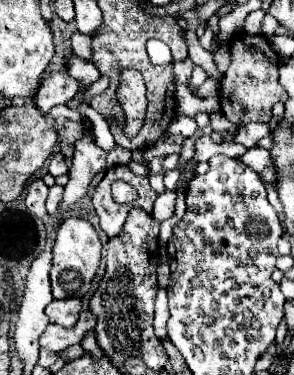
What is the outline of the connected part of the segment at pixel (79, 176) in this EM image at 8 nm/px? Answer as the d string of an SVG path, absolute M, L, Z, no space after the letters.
M84 126L84 136L74 146L74 158L68 170L68 184L64 186L64 196L60 202L60 212L70 210L86 192L96 174L106 170L106 154L94 144L92 132Z

